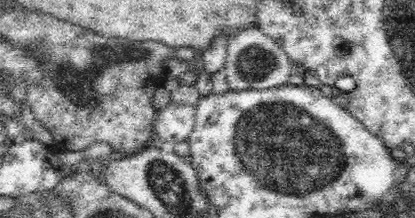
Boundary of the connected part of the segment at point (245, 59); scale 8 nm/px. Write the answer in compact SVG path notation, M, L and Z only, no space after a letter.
M259 27L243 29L228 39L224 76L233 91L263 91L291 82L292 61Z

